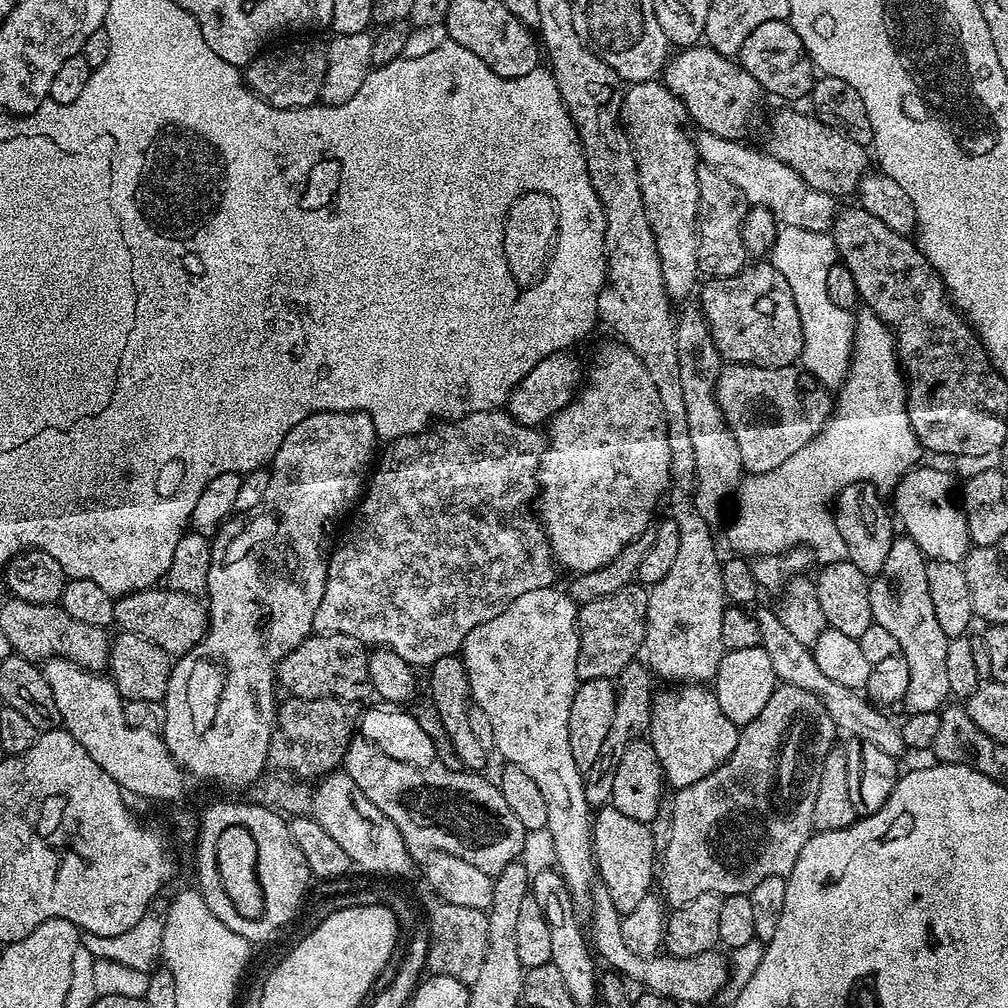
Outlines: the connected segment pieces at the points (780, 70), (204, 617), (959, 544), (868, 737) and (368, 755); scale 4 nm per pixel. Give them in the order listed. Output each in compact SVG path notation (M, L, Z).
M787 20L762 22L762 26L750 33L750 38L742 42L738 53L738 63L744 67L760 84L765 93L781 96L784 100L800 100L811 97L812 87L817 82L818 73L812 66L806 46L802 46L802 38Z
M144 586L139 592L115 597L114 624L121 632L133 632L154 646L162 646L172 658L185 656L208 631L208 609L200 596L175 592L167 586Z
M917 466L912 468L906 475L900 477L899 484L895 485L894 493L896 492L896 508L894 504L894 512L900 520L904 523L903 531L908 537L914 541L916 545L920 548L920 551L924 553L928 560L945 560L946 562L954 562L955 564L960 564L964 557L968 555L970 551L970 541L968 539L968 527L964 521L964 513L959 507L956 508L952 505L952 476L948 472L943 472L940 468L923 468L923 466Z
M775 607L755 609L754 615L758 622L760 647L766 650L766 654L770 654L770 662L774 662L774 674L777 681L802 686L813 692L826 706L837 729L843 735L845 732L845 737L871 742L874 746L878 746L878 750L883 750L884 753L897 758L903 757L902 754L905 755L906 749L897 721L892 721L884 713L887 711L881 710L873 704L867 695L861 694L855 688L838 686L838 682L826 678L826 674L822 674L822 670L818 670L818 662L812 657L811 647L798 642L798 638L794 638L794 634L790 634L790 630L786 630L786 625L782 622L782 618L778 618Z
M360 734L349 740L342 768L354 778L358 790L394 822L409 850L431 854L445 847L445 836L454 855L491 877L521 855L526 839L522 822L502 798L499 787L480 776L484 774L447 768L439 762L411 765L395 761Z

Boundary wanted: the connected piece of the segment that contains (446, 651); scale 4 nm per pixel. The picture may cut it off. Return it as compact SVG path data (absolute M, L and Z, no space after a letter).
M493 410L491 412L471 412L469 416L464 416L460 420L449 420L447 422L436 422L424 429L422 432L415 432L409 436L400 436L397 440L389 440L383 445L382 451L379 453L378 459L375 461L374 467L370 472L370 479L367 481L366 487L355 505L354 511L351 513L352 521L348 524L348 529L344 532L344 537L336 544L336 549L331 549L328 556L328 573L326 574L326 590L322 594L322 602L318 602L318 614L314 614L314 629L317 633L321 632L337 632L338 634L350 634L350 638L358 638L365 646L375 646L376 648L389 648L394 654L398 654L398 658L402 658L406 663L413 666L430 666L434 662L438 662L438 658L446 658L447 656L455 656L464 647L464 639L466 634L470 634L470 630L474 630L474 626L482 626L482 622L490 622L490 618L498 618L498 614L502 614L502 610L506 610L506 606L510 606L510 602L514 602L514 598L522 598L522 594L530 594L530 590L538 590L539 588L553 587L552 580L558 573L557 565L552 558L552 549L549 548L547 540L544 538L544 529L538 519L537 513L528 509L528 503L535 501L538 496L536 486L536 472L540 468L540 458L544 454L546 440L543 435L539 436L536 428L528 428L524 424L519 424L507 411Z

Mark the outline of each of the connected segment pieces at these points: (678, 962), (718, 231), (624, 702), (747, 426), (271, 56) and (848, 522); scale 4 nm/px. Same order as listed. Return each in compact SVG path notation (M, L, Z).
M603 890L595 891L592 896L590 907L591 906L592 934L590 930L590 940L593 949L599 956L599 959L602 962L604 960L608 964L606 966L610 967L613 971L618 972L618 974L635 978L638 982L642 982L647 991L656 992L660 996L665 996L677 1003L679 1003L679 1001L688 1004L708 1002L719 991L722 992L727 987L727 983L730 979L730 964L727 957L725 955L723 957L719 953L721 951L718 951L717 949L703 951L702 954L692 955L690 958L678 958L677 956L670 956L667 954L657 954L654 956L635 954L634 950L632 950L622 939L621 913L619 913L613 903L610 902L608 892Z
M697 163L698 170L698 214L696 215L696 253L698 266L705 277L729 276L738 274L750 260L750 253L742 242L742 226L744 216L749 210L742 190L730 182L730 178L722 178L718 170L710 170L710 166Z
M640 658L622 666L622 670L615 676L614 718L610 722L610 730L604 739L602 751L598 754L598 762L594 762L594 766L590 766L590 770L584 773L584 789L586 790L586 802L589 806L604 806L611 801L614 790L614 770L618 770L622 750L626 750L626 746L630 746L630 742L641 739L647 733L652 721L652 701L654 699L652 680L654 681L653 673L647 663Z
M728 362L716 376L716 401L738 442L745 473L769 472L824 429L834 407L829 389L800 366L763 368Z
M308 38L293 39L296 40L293 44L284 44L281 48L269 47L246 65L242 72L244 83L255 96L261 96L275 108L311 108L320 100L320 87L328 69L328 53L321 45L319 48L304 39Z
M859 480L843 488L834 501L836 533L842 538L847 559L851 560L854 566L858 566L858 570L862 570L862 574L869 578L877 576L880 572L882 562L886 562L886 554L890 554L894 539L893 513L889 505L887 508L880 501L879 495L881 496L881 493L875 484Z

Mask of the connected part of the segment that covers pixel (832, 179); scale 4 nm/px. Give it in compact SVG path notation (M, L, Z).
M780 112L773 118L772 137L766 145L768 155L788 164L790 170L797 172L814 190L822 190L833 198L851 197L870 168L870 156L865 145L854 142L846 133L805 112Z

